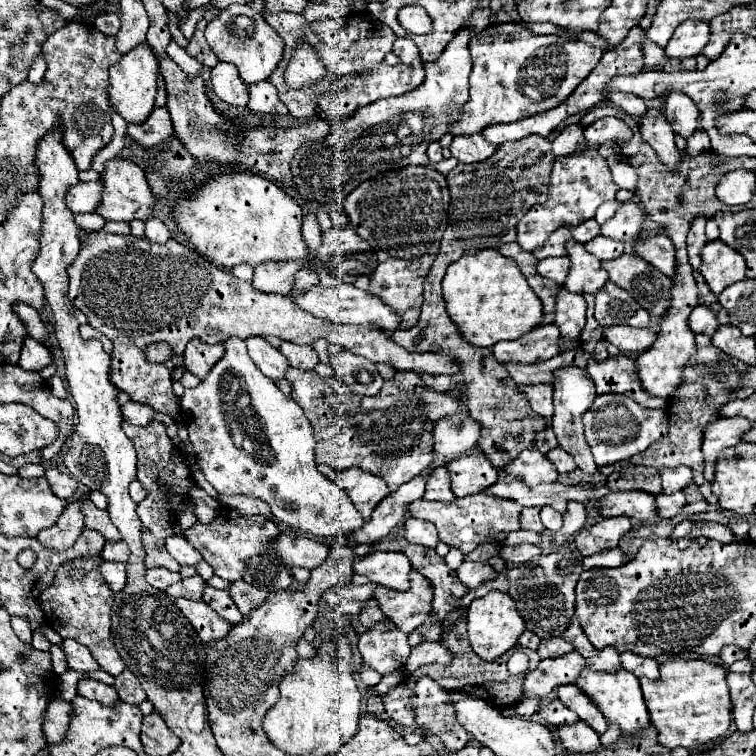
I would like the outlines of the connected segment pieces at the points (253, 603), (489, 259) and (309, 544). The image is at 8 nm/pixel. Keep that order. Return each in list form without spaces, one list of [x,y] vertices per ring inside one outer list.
[[[238,579],[236,583],[232,583],[230,589],[228,589],[228,593],[232,595],[232,599],[238,605],[238,609],[240,609],[242,615],[250,613],[252,607],[260,607],[268,599],[268,591],[256,589],[256,587],[244,583],[242,579]]]
[[[496,249],[466,255],[448,267],[444,279],[444,301],[448,315],[460,333],[478,347],[492,347],[498,341],[512,341],[542,321],[542,303],[534,295],[514,259],[506,259]]]
[[[280,535],[272,543],[274,551],[282,557],[286,565],[294,567],[304,567],[304,569],[314,569],[322,565],[328,559],[330,547],[312,541],[312,539],[302,539],[302,537],[292,537],[292,535]]]

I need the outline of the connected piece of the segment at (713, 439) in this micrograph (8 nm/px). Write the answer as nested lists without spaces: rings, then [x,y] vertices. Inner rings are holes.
[[[718,419],[710,425],[706,425],[704,441],[702,441],[702,453],[704,453],[704,477],[708,481],[714,481],[714,465],[718,455],[728,449],[736,447],[742,441],[742,435],[752,427],[750,419]]]

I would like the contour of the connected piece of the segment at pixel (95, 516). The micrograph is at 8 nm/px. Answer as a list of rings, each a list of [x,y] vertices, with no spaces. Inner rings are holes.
[[[88,501],[88,503],[82,505],[82,513],[84,513],[86,527],[102,533],[102,537],[104,537],[106,541],[120,541],[118,529],[116,529],[114,523],[110,521],[108,511],[100,511],[98,507],[94,507],[94,505]]]

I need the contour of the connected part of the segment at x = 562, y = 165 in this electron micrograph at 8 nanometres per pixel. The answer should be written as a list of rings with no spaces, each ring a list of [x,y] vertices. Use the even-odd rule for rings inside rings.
[[[610,116],[606,119],[598,119],[584,128],[584,149],[582,151],[576,151],[566,157],[556,157],[552,175],[550,175],[548,201],[542,205],[534,205],[530,211],[526,211],[526,215],[516,225],[516,233],[518,233],[516,241],[522,249],[526,249],[530,253],[536,251],[538,247],[542,247],[546,243],[546,239],[558,227],[580,225],[582,221],[594,217],[596,207],[602,201],[614,199],[618,185],[612,181],[608,163],[604,157],[600,157],[598,149],[600,149],[600,145],[604,145],[608,141],[626,141],[626,139],[630,139],[630,135],[632,135],[632,129],[618,117]]]

